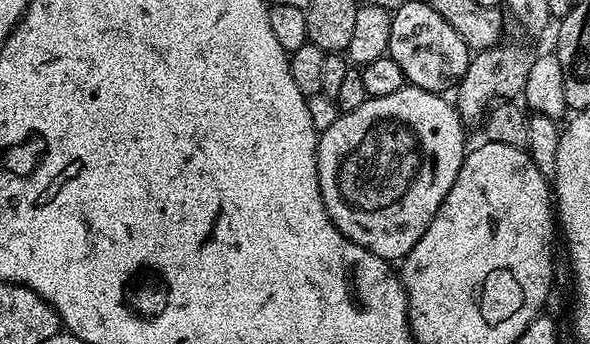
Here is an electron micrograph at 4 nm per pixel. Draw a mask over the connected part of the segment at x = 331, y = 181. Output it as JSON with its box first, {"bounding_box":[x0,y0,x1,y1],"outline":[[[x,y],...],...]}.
{"bounding_box":[318,86,468,262],"outline":[[[407,86],[396,90],[396,94],[384,94],[384,98],[369,97],[360,106],[356,106],[356,110],[339,114],[336,122],[332,122],[332,126],[328,126],[328,130],[320,133],[318,137],[320,194],[324,198],[324,206],[328,210],[328,218],[332,218],[336,230],[340,230],[340,234],[344,234],[344,238],[364,246],[364,250],[391,262],[401,261],[412,250],[412,246],[416,246],[416,242],[420,242],[420,238],[424,234],[424,230],[428,230],[436,210],[440,210],[448,190],[452,190],[452,182],[456,182],[456,174],[460,174],[462,159],[465,158],[468,151],[468,143],[466,144],[467,129],[463,125],[457,107],[451,101],[449,104],[446,99],[445,95],[437,92]]]}

